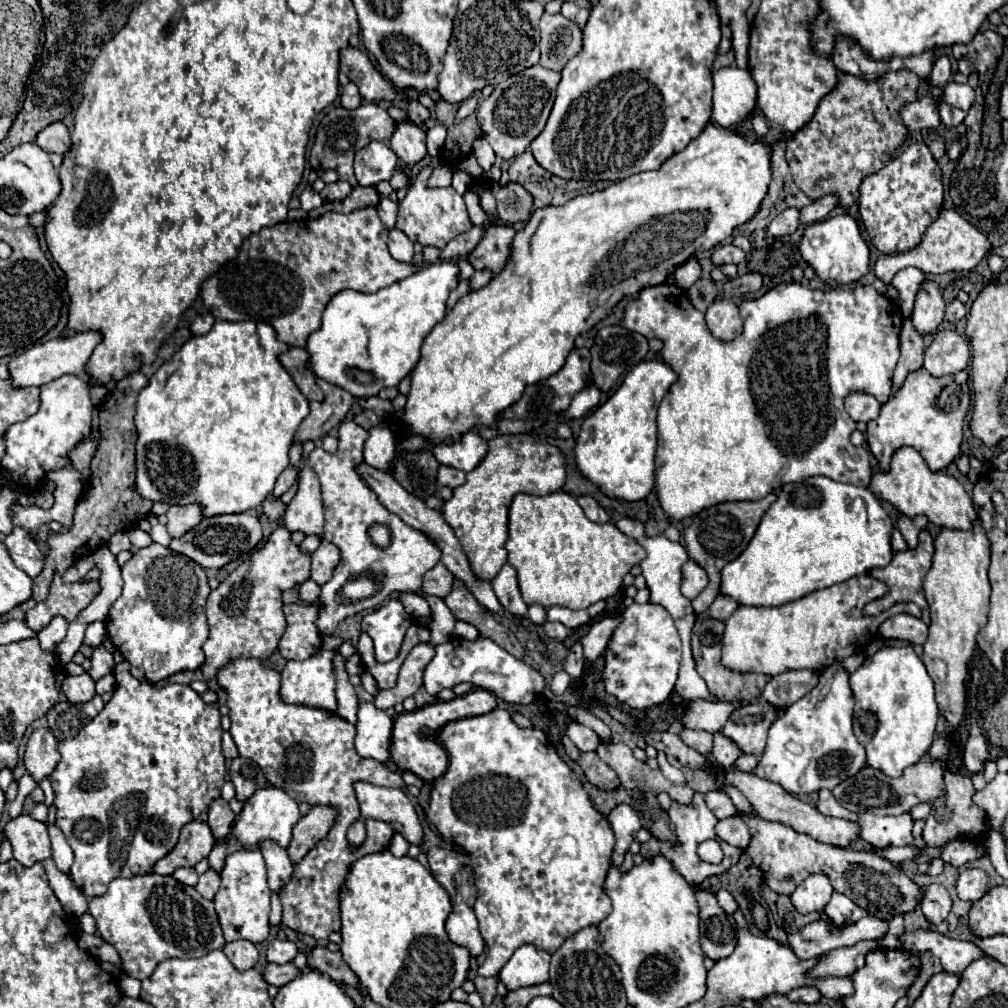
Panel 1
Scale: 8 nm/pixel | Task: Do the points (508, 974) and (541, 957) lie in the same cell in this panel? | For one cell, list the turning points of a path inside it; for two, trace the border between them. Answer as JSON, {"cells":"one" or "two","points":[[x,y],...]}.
{"cells":"one","points":[[525,968]]}

